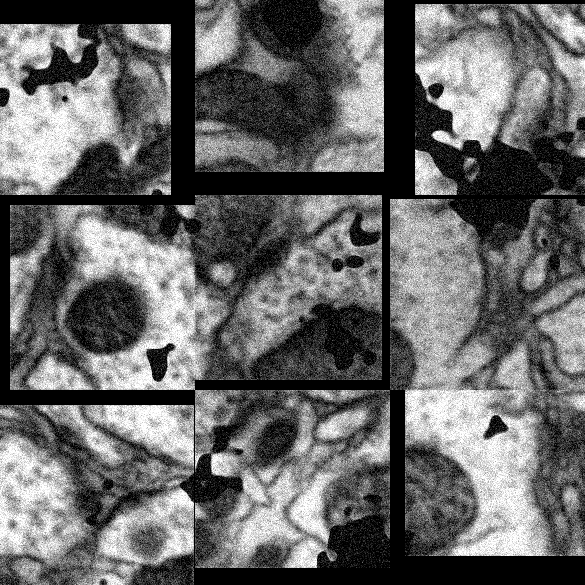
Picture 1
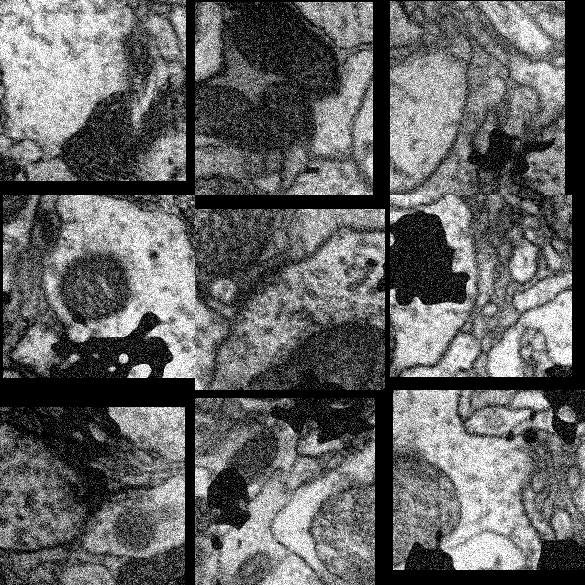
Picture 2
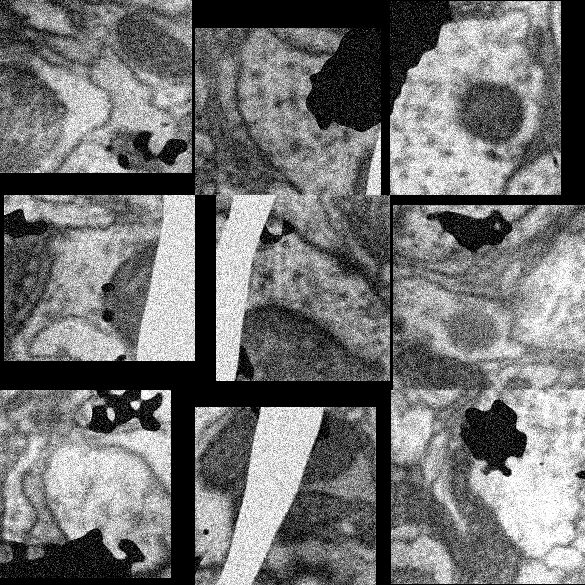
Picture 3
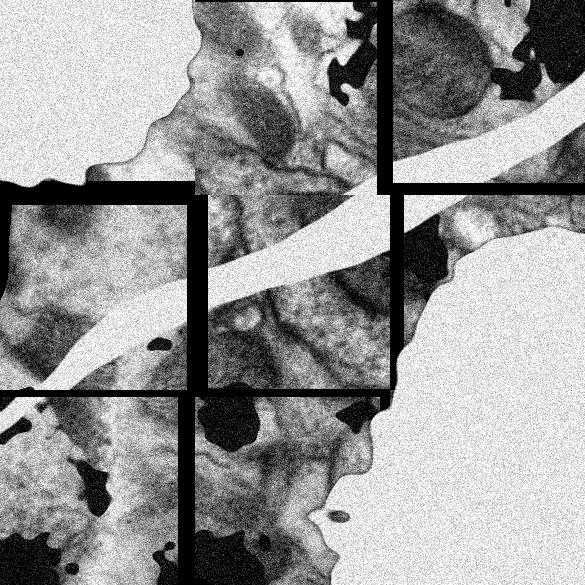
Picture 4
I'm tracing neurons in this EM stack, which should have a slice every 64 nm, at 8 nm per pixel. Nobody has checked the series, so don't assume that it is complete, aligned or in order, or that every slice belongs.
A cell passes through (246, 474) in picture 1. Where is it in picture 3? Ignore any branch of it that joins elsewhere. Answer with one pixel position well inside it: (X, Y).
(169, 96)

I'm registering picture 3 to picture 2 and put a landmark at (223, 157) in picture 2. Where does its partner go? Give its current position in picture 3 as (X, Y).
(369, 570)

